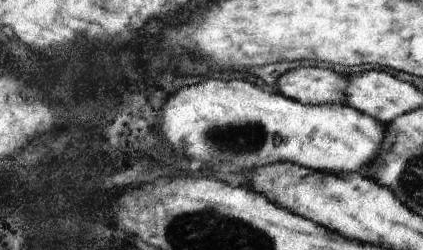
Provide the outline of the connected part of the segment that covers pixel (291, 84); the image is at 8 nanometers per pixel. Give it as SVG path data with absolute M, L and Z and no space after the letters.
M296 67L282 74L278 78L278 92L282 90L284 96L298 100L305 105L325 105L330 103L344 103L347 99L348 76L340 75L331 69L319 67Z

